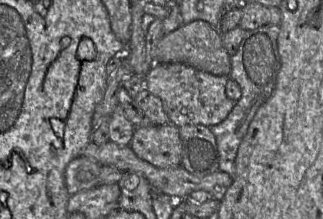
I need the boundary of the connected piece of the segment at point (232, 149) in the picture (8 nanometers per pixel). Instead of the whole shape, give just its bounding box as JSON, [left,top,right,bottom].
[209,25,280,180]

